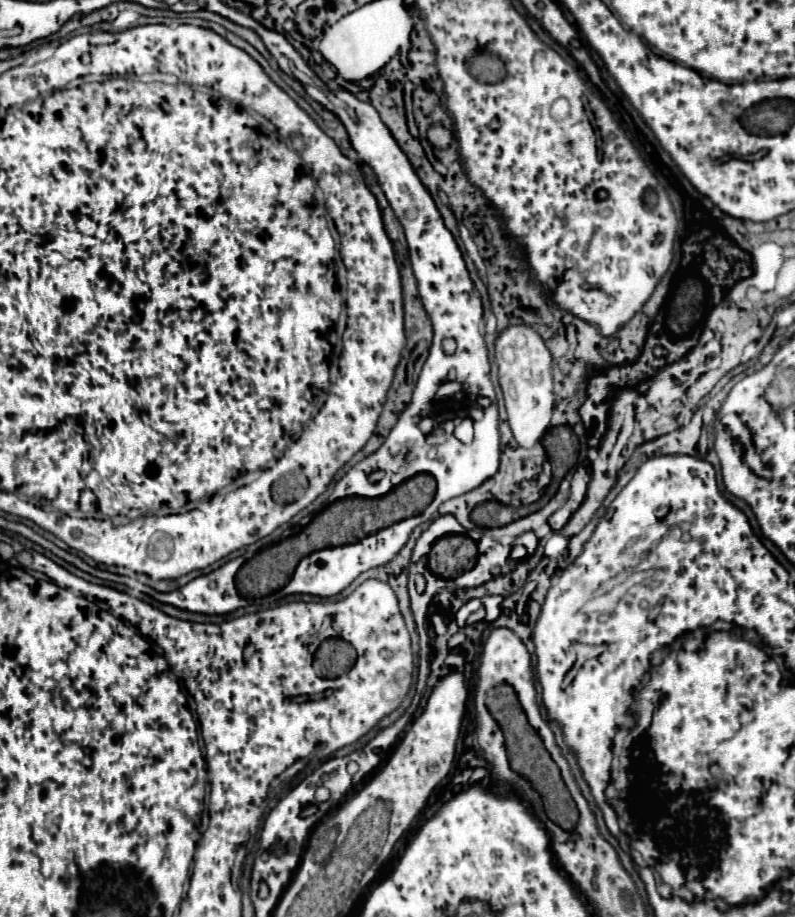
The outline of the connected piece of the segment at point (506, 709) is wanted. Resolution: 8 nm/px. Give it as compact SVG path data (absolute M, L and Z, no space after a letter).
M501 682L493 688L487 690L487 698L485 698L485 704L487 708L491 710L493 718L499 722L503 734L505 734L505 742L507 742L507 754L509 754L509 762L511 762L511 768L517 770L519 774L523 774L527 780L533 782L533 786L539 790L539 794L543 796L543 804L545 804L545 810L547 810L547 816L559 824L561 828L565 830L573 830L577 820L579 820L579 810L561 778L561 772L557 768L557 764L551 760L549 752L545 750L539 734L531 728L531 724L527 722L527 716L515 696L515 690Z

